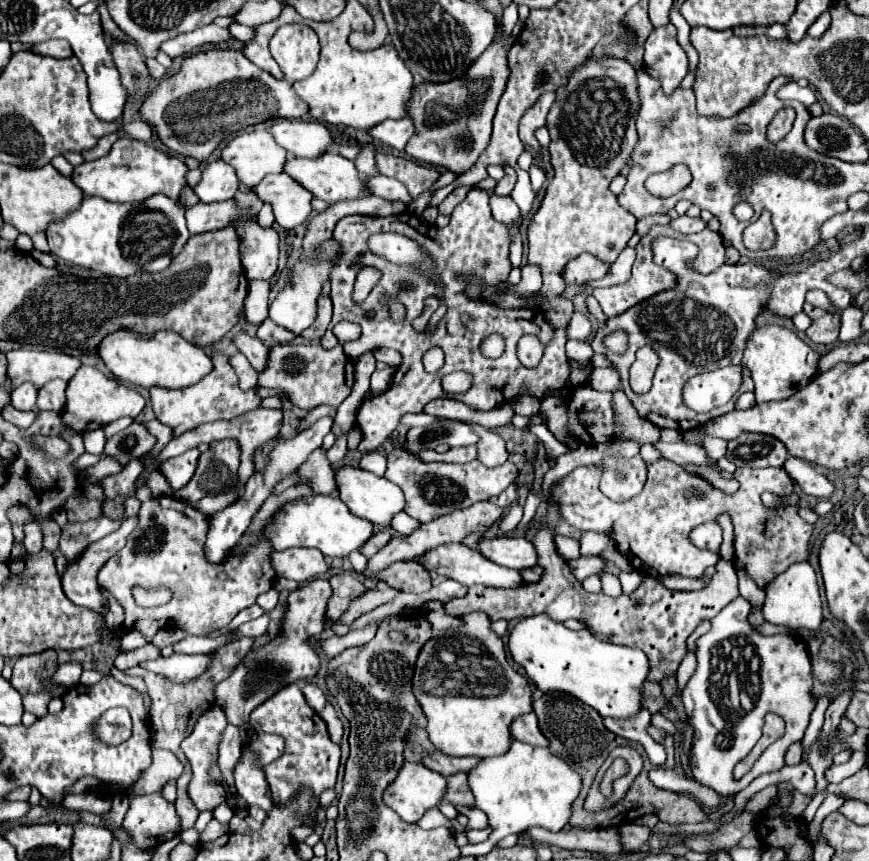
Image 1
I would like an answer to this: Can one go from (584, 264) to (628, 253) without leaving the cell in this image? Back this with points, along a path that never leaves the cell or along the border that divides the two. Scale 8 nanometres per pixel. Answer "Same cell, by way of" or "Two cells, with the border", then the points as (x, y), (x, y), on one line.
Two cells, with the border (585, 286), (586, 282), (589, 282), (590, 280), (602, 279), (603, 277), (605, 277), (605, 275), (607, 275), (607, 273), (609, 272), (610, 264)

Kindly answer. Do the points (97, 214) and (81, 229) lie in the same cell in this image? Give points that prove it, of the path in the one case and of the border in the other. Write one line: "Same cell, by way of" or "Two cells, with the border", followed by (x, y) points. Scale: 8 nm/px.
Same cell, by way of (90, 222)

